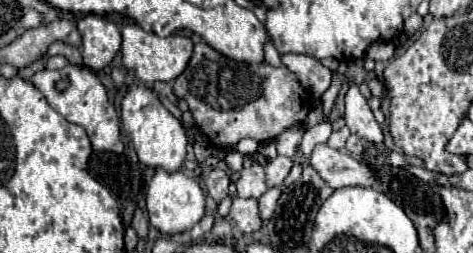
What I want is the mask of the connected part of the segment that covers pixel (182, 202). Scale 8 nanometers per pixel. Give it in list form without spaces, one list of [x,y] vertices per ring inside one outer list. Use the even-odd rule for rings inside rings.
[[[156,168],[150,188],[146,192],[146,210],[150,224],[158,228],[160,232],[170,232],[178,234],[184,230],[190,230],[196,222],[202,220],[204,216],[204,194],[198,182],[190,176],[186,176],[182,170],[176,172],[166,172],[164,168]]]

